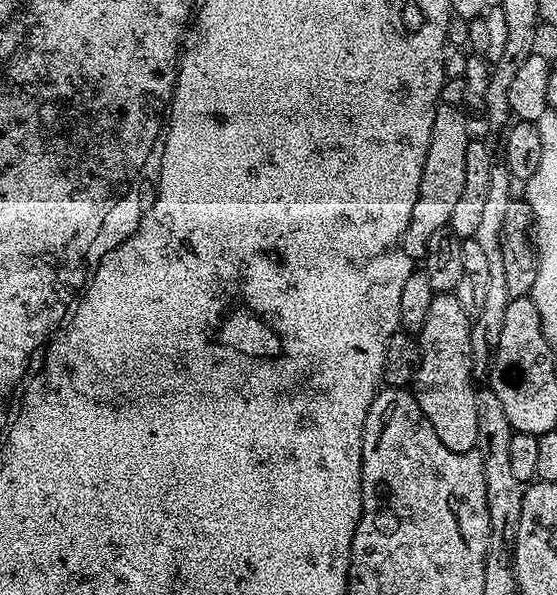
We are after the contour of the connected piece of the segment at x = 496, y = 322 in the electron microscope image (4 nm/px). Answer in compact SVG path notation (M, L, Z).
M494 164L491 168L491 188L487 188L487 201L475 239L479 244L479 249L485 253L487 269L491 275L487 283L487 293L483 299L483 312L476 314L475 321L472 323L473 377L477 380L484 379L491 369L491 343L499 336L499 332L503 328L503 316L507 312L507 304L510 299L507 292L507 280L503 277L503 252L501 251L503 216L507 216L507 204L511 200L509 185L511 185L509 169L504 164Z

